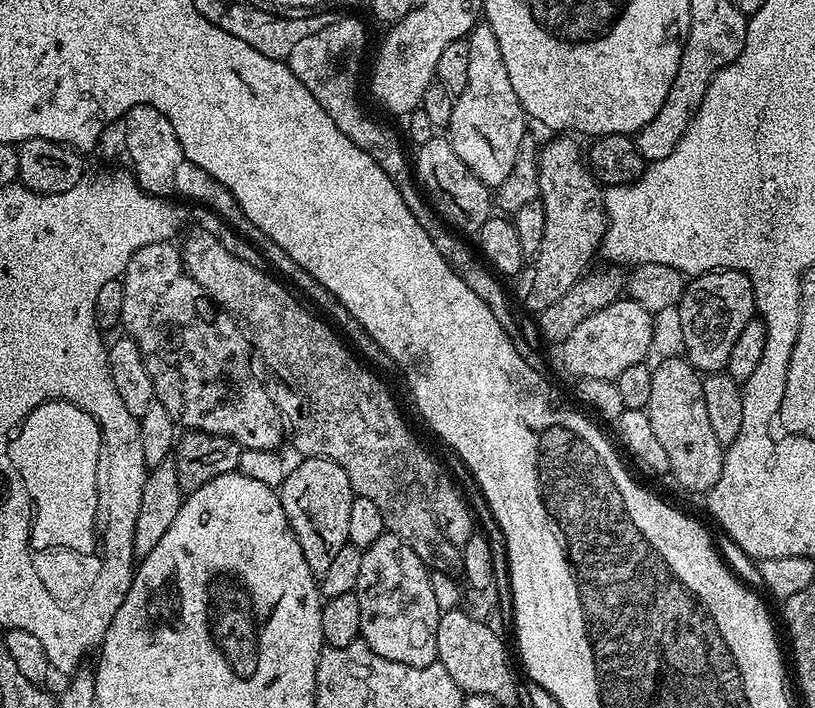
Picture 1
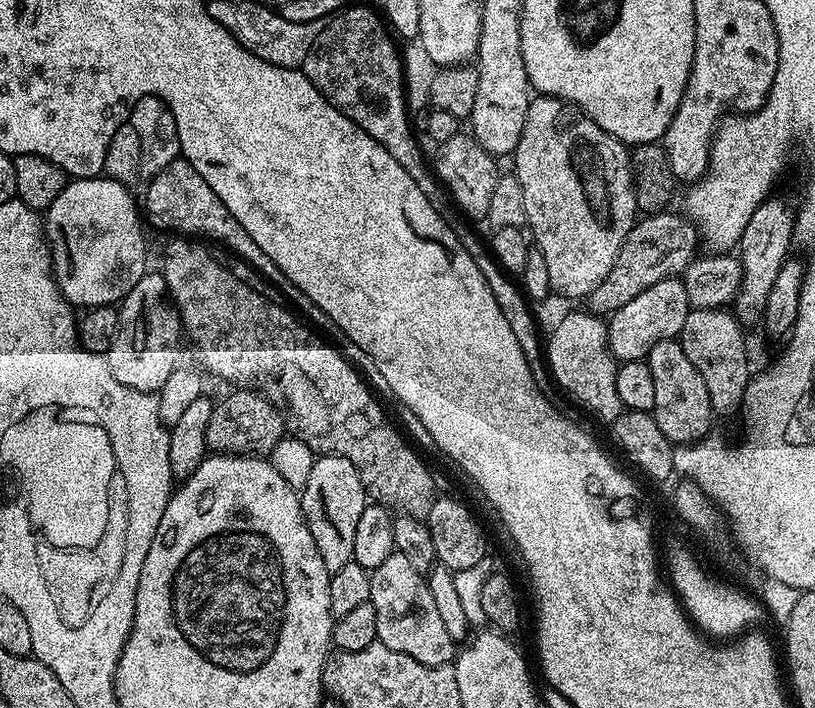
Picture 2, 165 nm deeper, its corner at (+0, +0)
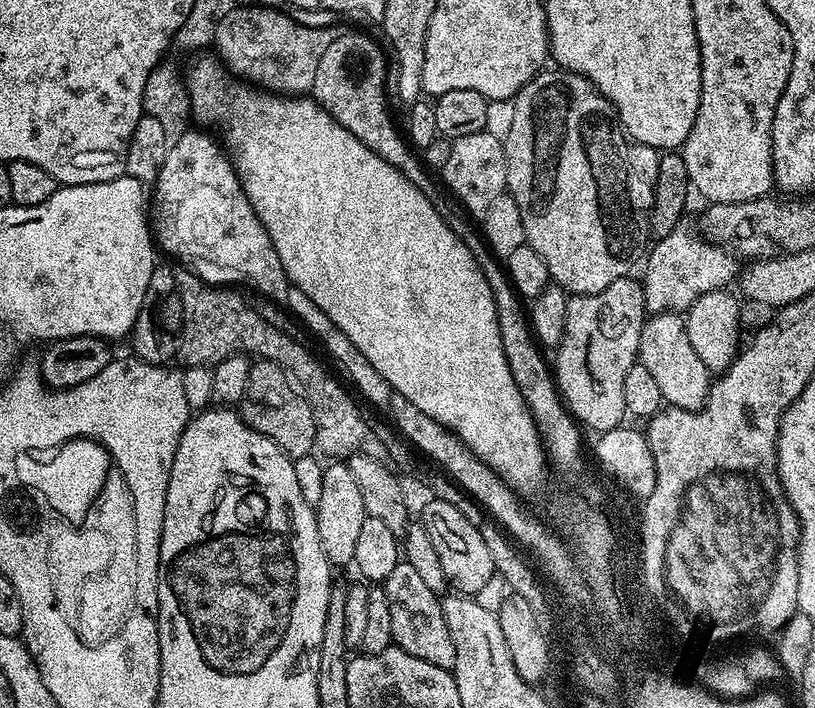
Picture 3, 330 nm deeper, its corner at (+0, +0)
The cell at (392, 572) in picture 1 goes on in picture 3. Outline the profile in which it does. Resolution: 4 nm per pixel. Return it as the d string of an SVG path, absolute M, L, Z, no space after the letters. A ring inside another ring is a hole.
M403 562L396 564L394 570L390 570L388 577L383 580L382 587L386 602L390 602L393 645L406 650L406 654L414 654L414 658L422 658L422 662L430 662L434 666L449 670L455 669L454 642L450 638L450 630L442 614L441 597L434 590L427 588L423 578L418 575L418 570Z

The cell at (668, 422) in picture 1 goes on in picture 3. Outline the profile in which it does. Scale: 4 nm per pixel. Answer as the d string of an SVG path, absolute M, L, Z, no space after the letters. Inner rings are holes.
M658 312L645 319L638 362L646 366L646 370L650 370L650 375L662 389L662 398L671 407L697 412L708 401L708 389L712 386L713 377L706 362L698 358L698 353L690 342L690 334L686 334L684 316L681 313Z

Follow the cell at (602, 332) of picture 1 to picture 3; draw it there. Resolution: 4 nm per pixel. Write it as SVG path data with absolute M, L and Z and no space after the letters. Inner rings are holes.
M682 222L674 230L670 230L666 238L656 240L651 245L652 253L648 256L648 265L644 268L644 276L642 275L644 306L649 313L687 313L688 307L698 302L702 294L719 288L727 289L728 283L737 279L737 257L727 248L712 243L697 229L696 232L688 222Z

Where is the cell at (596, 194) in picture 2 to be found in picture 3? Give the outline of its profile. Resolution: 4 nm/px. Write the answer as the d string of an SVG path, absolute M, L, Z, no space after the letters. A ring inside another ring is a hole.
M563 70L548 71L541 71L521 92L516 93L514 103L511 105L511 107L513 106L512 121L508 124L508 136L503 137L506 174L508 175L506 192L507 195L514 198L514 202L518 202L518 206L522 210L524 239L540 255L542 262L546 262L546 270L551 283L560 285L569 294L585 296L586 294L594 294L598 290L610 286L610 282L629 275L633 271L631 269L632 263L635 262L640 247L644 243L646 243L645 245L649 243L648 211L651 210L654 202L654 190L656 189L661 153L655 148L638 144L635 140L629 138L616 119L616 109L584 76L579 76L577 72Z

